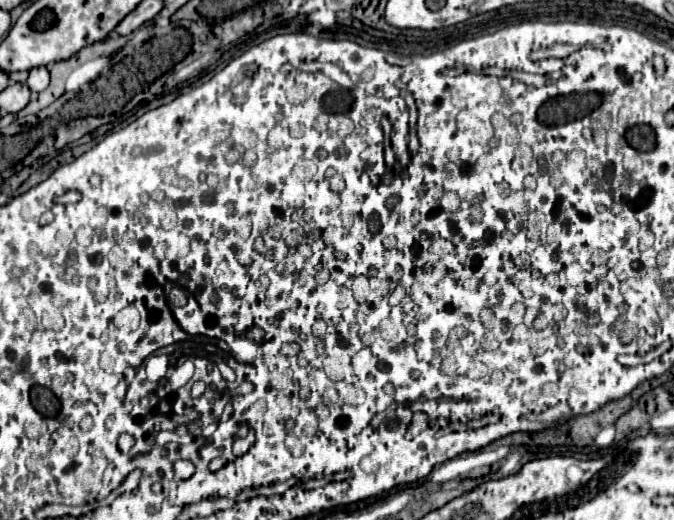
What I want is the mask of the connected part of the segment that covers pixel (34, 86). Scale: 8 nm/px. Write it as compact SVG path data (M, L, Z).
M44 66L30 70L28 86L30 86L32 92L42 92L42 90L48 88L48 84L50 84L50 74L48 74L48 70Z

